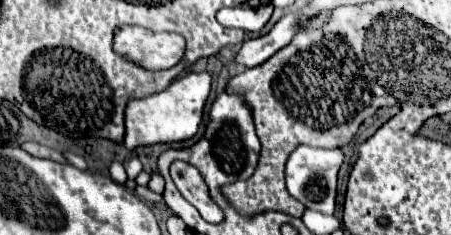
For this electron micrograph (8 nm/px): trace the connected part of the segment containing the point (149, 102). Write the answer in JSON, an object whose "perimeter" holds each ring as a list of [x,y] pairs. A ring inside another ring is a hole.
{"perimeter":[[[189,73],[169,83],[163,91],[151,93],[141,99],[131,99],[125,109],[125,129],[127,129],[123,141],[125,147],[133,151],[141,145],[177,143],[183,139],[191,139],[199,131],[209,89],[211,89],[209,73]]]}

